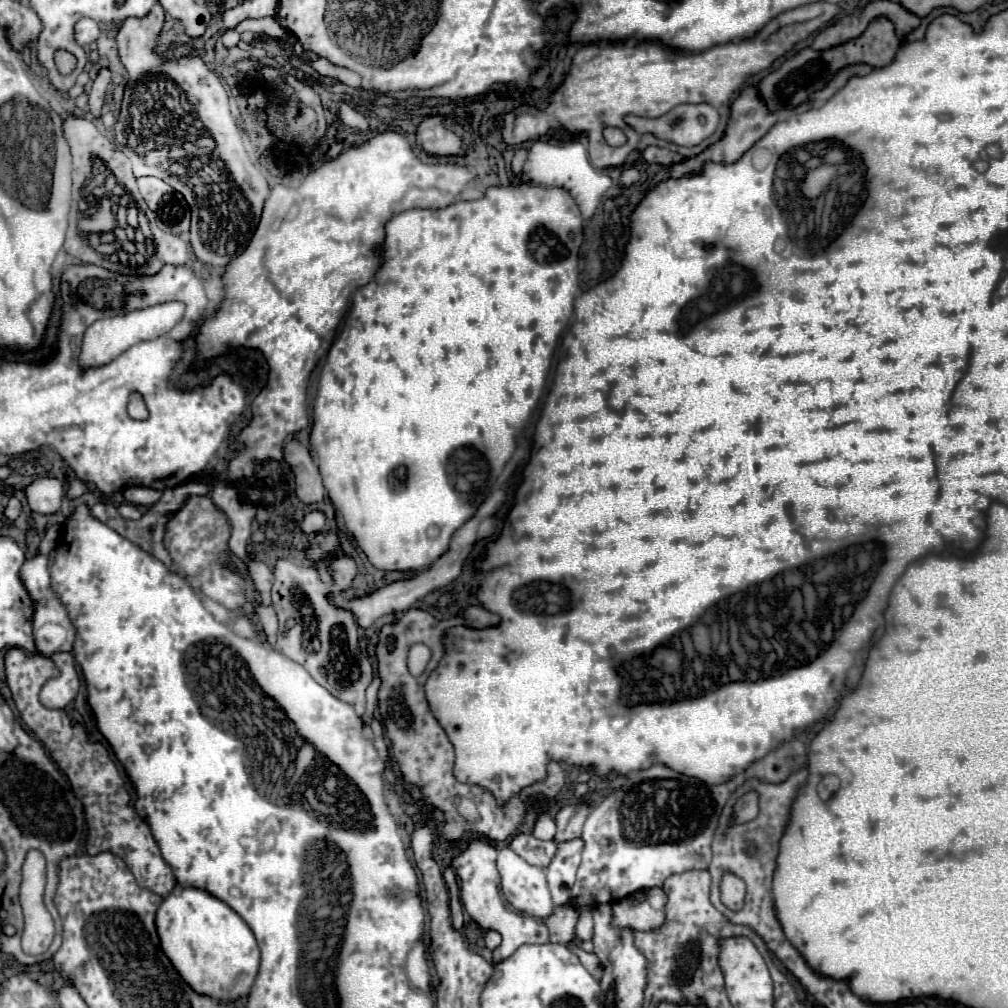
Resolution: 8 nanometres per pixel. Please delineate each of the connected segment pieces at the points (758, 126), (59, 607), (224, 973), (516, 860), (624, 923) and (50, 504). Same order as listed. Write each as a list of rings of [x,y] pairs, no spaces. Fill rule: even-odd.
[[[747,87],[739,97],[737,101],[733,103],[733,109],[731,109],[731,117],[729,117],[729,123],[727,123],[727,133],[721,141],[713,143],[709,149],[705,149],[703,153],[699,153],[697,157],[691,157],[687,159],[685,163],[679,163],[679,165],[673,165],[671,167],[671,177],[673,179],[679,179],[679,177],[687,177],[687,175],[695,175],[695,173],[701,173],[703,165],[707,161],[713,161],[713,163],[735,163],[743,157],[745,151],[749,151],[777,121],[781,121],[783,115],[781,113],[769,113],[765,103],[761,101],[759,93],[755,87]]]
[[[53,525],[53,527],[47,529],[47,533],[45,533],[45,537],[43,537],[43,541],[41,541],[39,545],[37,555],[35,555],[33,559],[27,559],[27,561],[23,563],[23,569],[19,571],[19,577],[21,577],[21,581],[23,581],[23,587],[27,589],[33,605],[35,605],[35,611],[33,611],[33,629],[37,631],[37,629],[39,629],[41,625],[45,625],[45,623],[59,623],[59,625],[63,625],[69,635],[67,635],[67,641],[61,645],[61,651],[71,651],[71,649],[73,649],[73,641],[75,641],[75,627],[73,627],[73,623],[71,623],[71,619],[69,619],[69,615],[67,615],[65,605],[59,601],[59,597],[57,597],[55,591],[51,589],[51,575],[49,575],[48,555],[59,544],[57,543],[59,541],[57,539],[61,537],[62,529],[62,525]]]
[[[177,885],[159,905],[155,925],[163,953],[195,993],[217,1001],[237,1001],[249,993],[259,969],[259,947],[247,923],[223,901],[201,889]]]
[[[509,847],[499,849],[497,869],[501,873],[501,891],[513,909],[535,919],[547,919],[553,913],[555,905],[543,869],[529,865]]]
[[[647,889],[633,893],[613,903],[613,923],[617,927],[633,927],[635,931],[655,931],[665,923],[665,903],[667,903],[667,895],[663,893],[663,889]]]
[[[41,477],[25,487],[25,495],[33,513],[55,513],[61,507],[65,483],[55,477]]]

